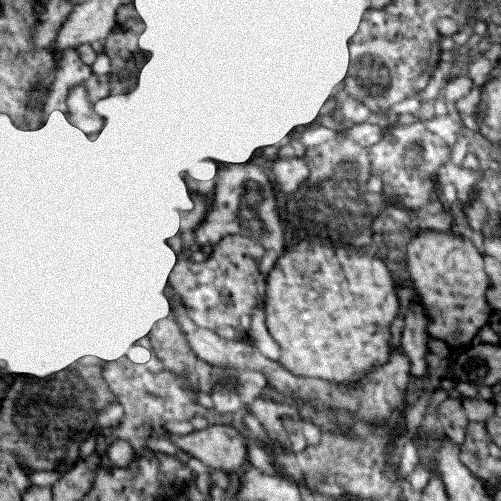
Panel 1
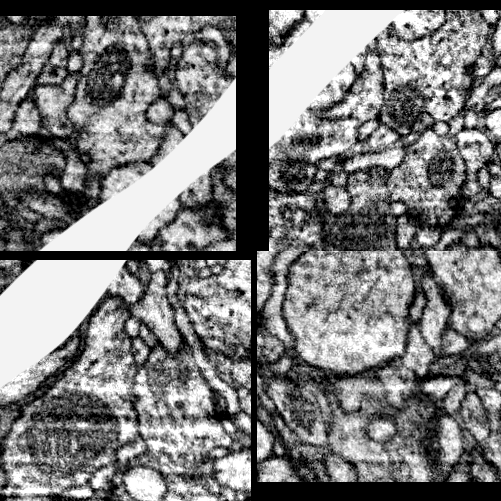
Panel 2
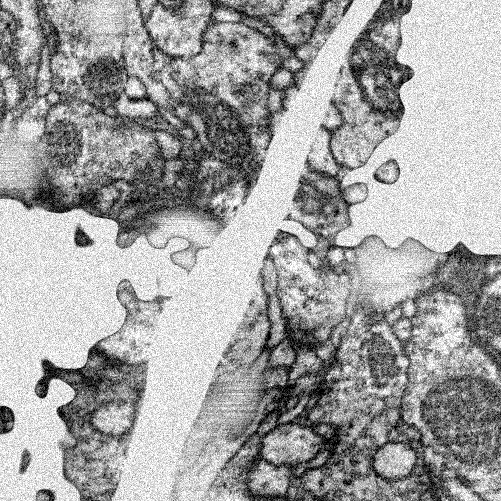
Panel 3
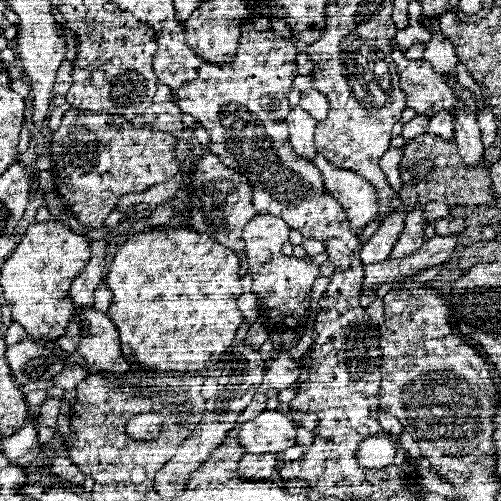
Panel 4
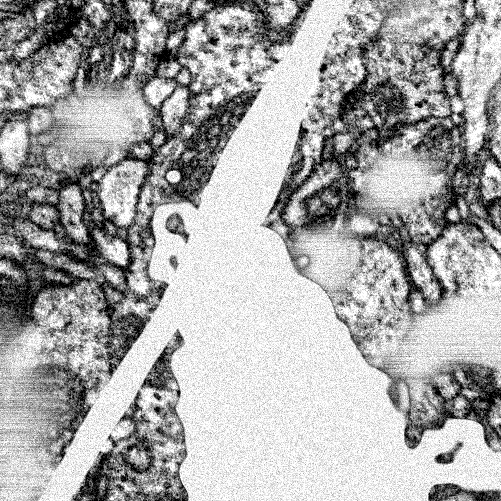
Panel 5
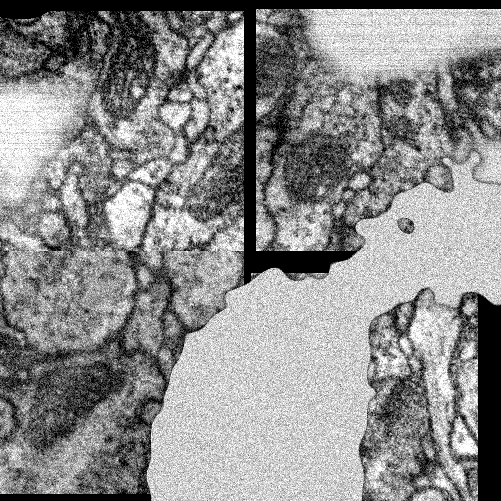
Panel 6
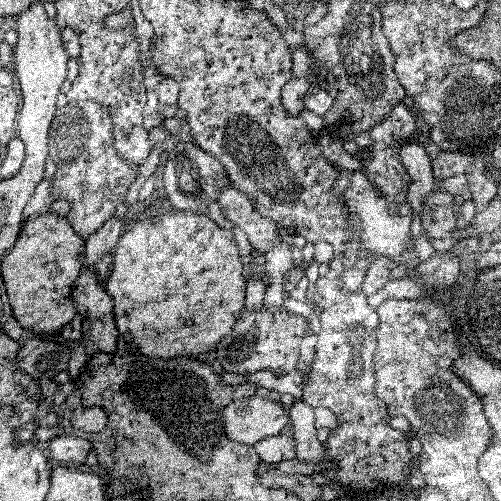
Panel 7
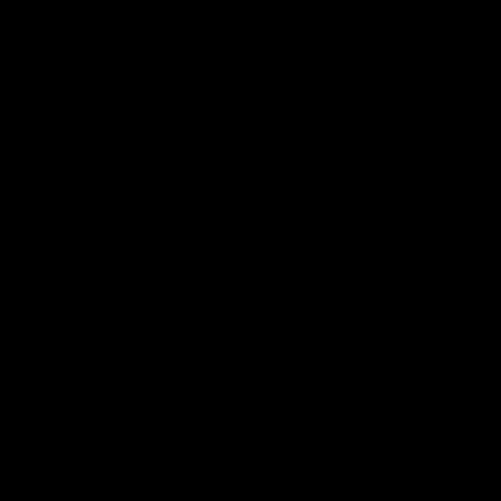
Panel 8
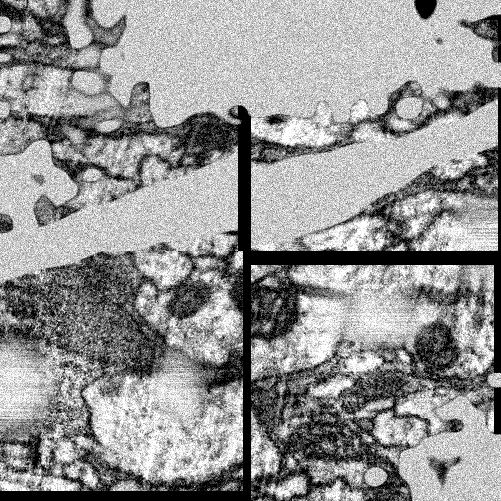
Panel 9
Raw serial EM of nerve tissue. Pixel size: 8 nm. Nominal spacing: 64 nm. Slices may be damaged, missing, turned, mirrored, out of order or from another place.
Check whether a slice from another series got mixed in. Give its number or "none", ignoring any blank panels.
9

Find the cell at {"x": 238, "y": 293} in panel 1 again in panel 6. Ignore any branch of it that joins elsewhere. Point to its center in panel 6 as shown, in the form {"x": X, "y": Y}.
{"x": 229, "y": 248}

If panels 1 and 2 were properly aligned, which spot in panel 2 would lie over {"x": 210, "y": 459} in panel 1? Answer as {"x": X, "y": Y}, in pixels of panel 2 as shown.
{"x": 232, "y": 489}

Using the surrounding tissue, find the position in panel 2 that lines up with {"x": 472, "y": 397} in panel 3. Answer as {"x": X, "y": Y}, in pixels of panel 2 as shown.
{"x": 66, "y": 413}

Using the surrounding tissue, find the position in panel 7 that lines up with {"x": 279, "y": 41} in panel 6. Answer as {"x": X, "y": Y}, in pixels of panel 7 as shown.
{"x": 476, "y": 283}

